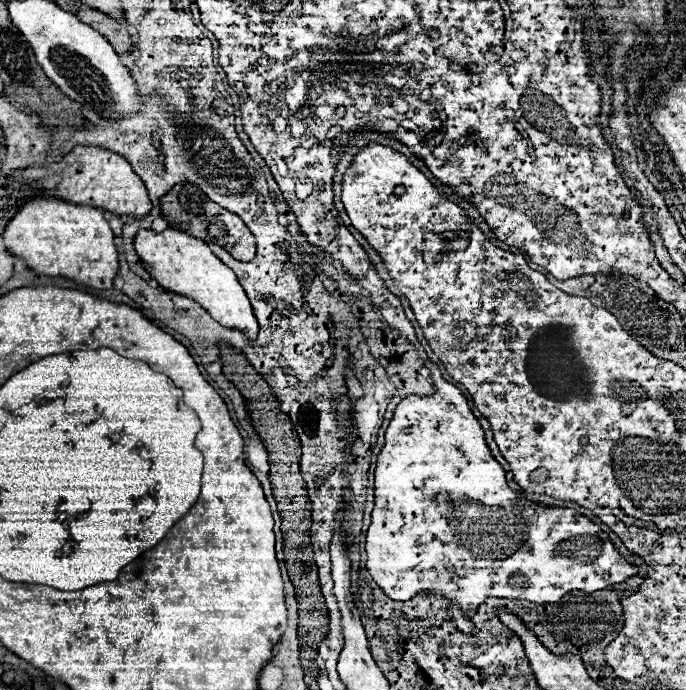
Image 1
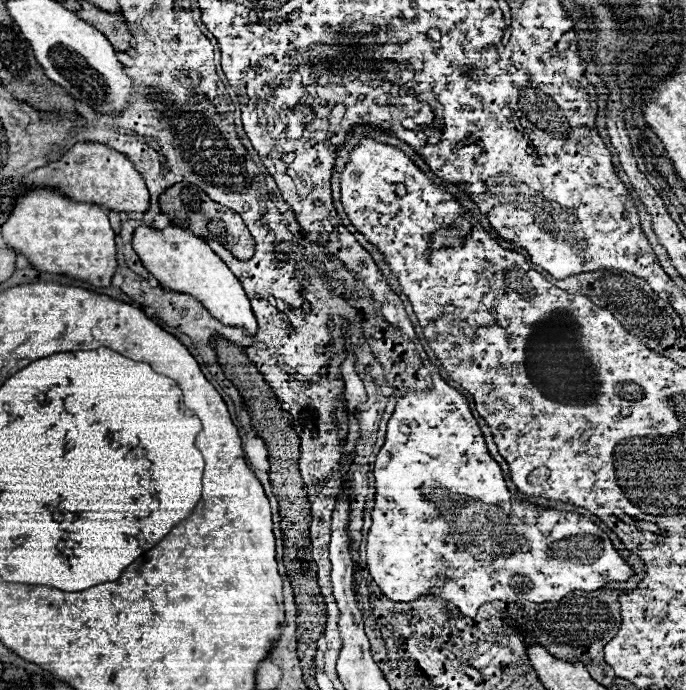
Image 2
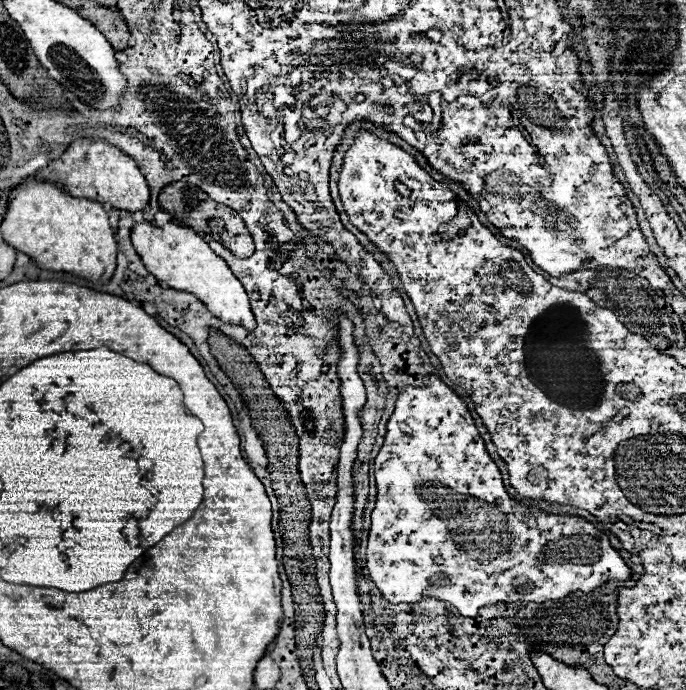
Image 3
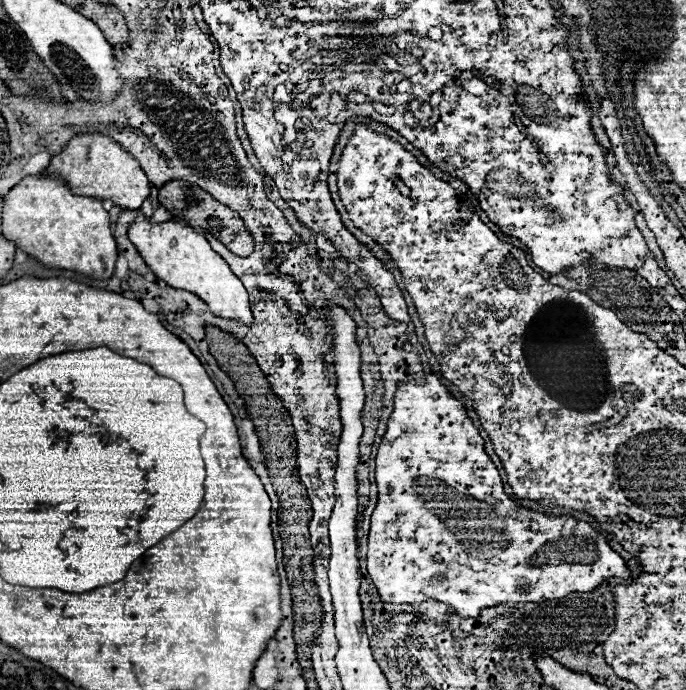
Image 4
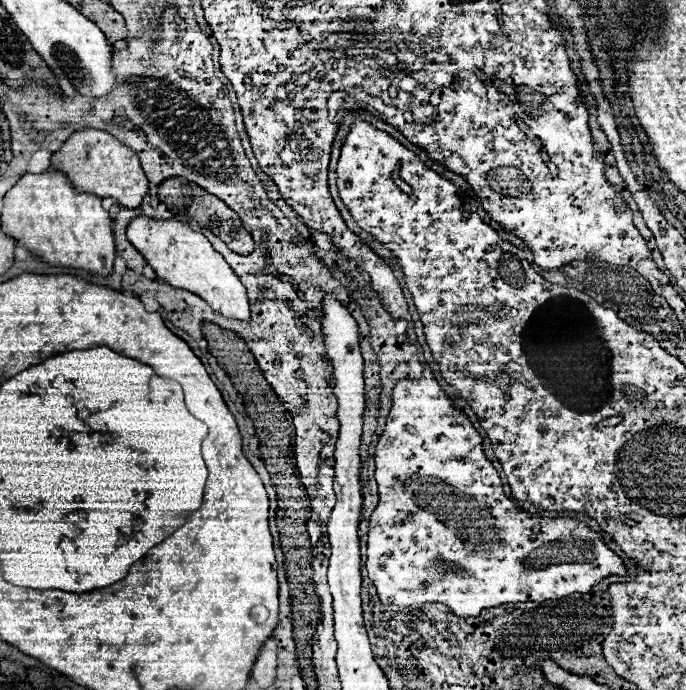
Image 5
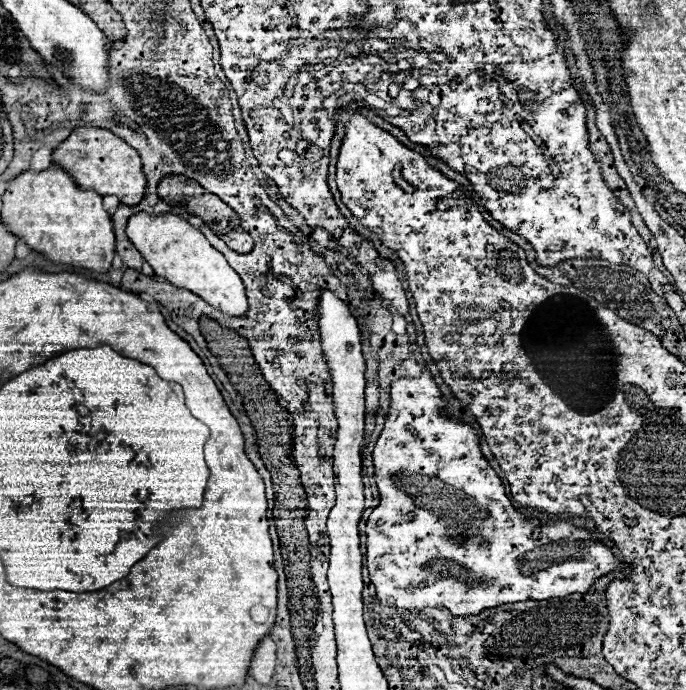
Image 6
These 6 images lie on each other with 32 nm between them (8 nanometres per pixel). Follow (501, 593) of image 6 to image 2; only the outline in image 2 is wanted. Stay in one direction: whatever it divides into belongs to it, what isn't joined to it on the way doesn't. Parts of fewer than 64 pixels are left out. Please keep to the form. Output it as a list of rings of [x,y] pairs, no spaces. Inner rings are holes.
[[[438,374],[432,376],[432,388],[428,388],[428,392],[400,396],[396,410],[394,410],[392,418],[388,420],[386,442],[380,448],[376,462],[374,462],[374,478],[376,478],[376,506],[372,510],[372,526],[368,530],[368,540],[366,540],[366,564],[368,564],[368,572],[370,572],[372,580],[384,592],[384,596],[392,602],[414,602],[420,596],[432,594],[432,596],[452,602],[464,616],[474,618],[476,610],[486,602],[494,602],[494,600],[504,600],[504,602],[526,600],[526,602],[536,602],[536,604],[556,602],[574,590],[594,592],[614,580],[626,582],[634,574],[634,570],[626,564],[626,560],[614,550],[614,546],[610,544],[610,538],[588,518],[572,514],[572,512],[542,510],[530,502],[518,502],[516,496],[512,492],[508,492],[508,488],[504,484],[502,470],[500,470],[498,462],[492,460],[492,456],[484,444],[480,426],[476,424],[466,398],[458,390],[448,386]]]

